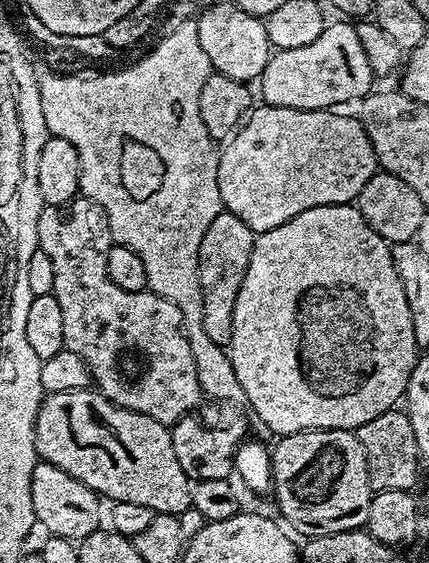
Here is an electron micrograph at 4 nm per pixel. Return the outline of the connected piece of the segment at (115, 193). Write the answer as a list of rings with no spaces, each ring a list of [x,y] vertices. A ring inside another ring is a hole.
[[[176,22],[173,30],[145,56],[141,62],[128,66],[125,70],[116,70],[113,74],[43,74],[39,75],[40,95],[42,96],[42,116],[46,116],[46,128],[49,135],[54,138],[65,138],[74,144],[80,161],[80,194],[91,202],[96,202],[104,210],[108,217],[108,231],[112,234],[112,241],[118,246],[129,246],[142,260],[146,268],[146,280],[148,290],[160,298],[170,300],[178,312],[182,312],[184,321],[184,332],[188,335],[190,352],[194,356],[194,368],[198,376],[198,384],[205,395],[212,398],[221,398],[224,402],[245,401],[242,384],[238,384],[238,376],[232,367],[232,360],[229,351],[225,347],[214,344],[206,331],[202,329],[202,288],[198,280],[198,248],[202,244],[202,236],[206,236],[206,228],[214,224],[214,220],[224,210],[224,201],[218,192],[218,164],[220,163],[220,150],[217,143],[206,132],[206,124],[202,124],[202,116],[198,112],[198,96],[202,92],[202,84],[213,74],[212,65],[202,52],[202,44],[198,44],[198,28],[196,22]]]

